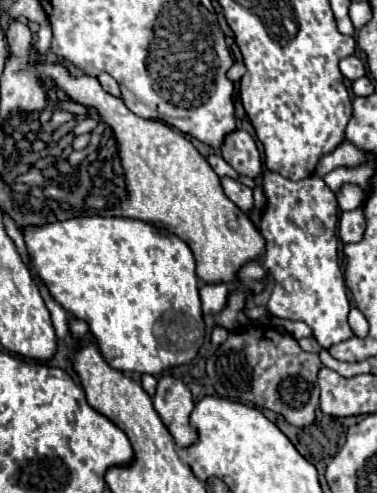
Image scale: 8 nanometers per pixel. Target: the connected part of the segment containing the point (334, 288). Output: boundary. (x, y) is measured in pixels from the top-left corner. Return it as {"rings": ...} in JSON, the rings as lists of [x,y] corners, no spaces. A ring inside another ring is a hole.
{"rings":[[[266,171],[262,177],[264,195],[268,199],[266,211],[260,219],[260,233],[266,239],[266,257],[264,267],[274,275],[276,285],[272,291],[272,297],[266,305],[266,317],[282,317],[282,319],[294,319],[304,321],[312,329],[316,341],[328,349],[340,341],[346,341],[354,337],[350,325],[348,325],[348,313],[350,313],[350,301],[344,287],[344,275],[338,267],[338,237],[336,237],[336,223],[338,223],[338,201],[336,195],[326,187],[322,177],[312,175],[302,181],[290,181],[282,177],[280,173]],[[320,219],[324,225],[322,235],[312,235],[308,231],[308,221]]]}

